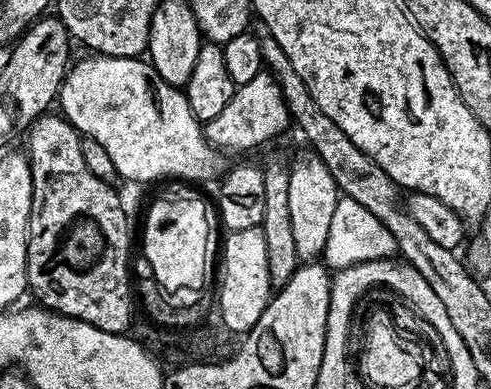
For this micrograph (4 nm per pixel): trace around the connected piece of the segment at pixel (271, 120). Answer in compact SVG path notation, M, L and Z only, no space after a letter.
M261 70L247 85L234 90L231 101L221 110L219 117L204 124L205 139L214 148L222 147L225 151L249 151L252 147L261 147L281 135L291 127L289 110L283 101L283 93L268 70Z

